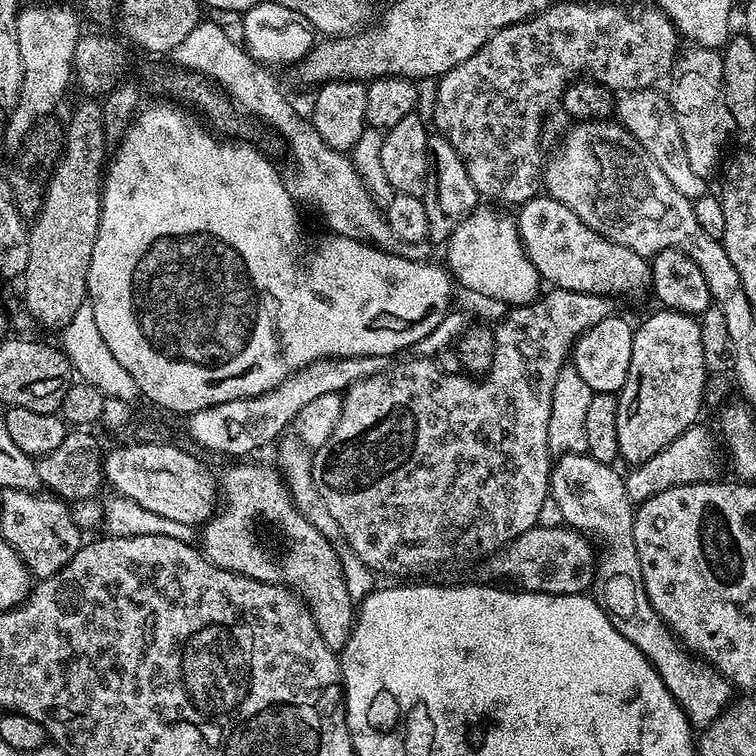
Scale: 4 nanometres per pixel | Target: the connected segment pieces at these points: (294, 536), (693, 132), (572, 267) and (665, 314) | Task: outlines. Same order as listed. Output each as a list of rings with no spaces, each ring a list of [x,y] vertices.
[[[232,462],[224,473],[219,473],[218,476],[218,496],[221,501],[225,500],[224,509],[222,507],[203,525],[200,540],[198,536],[198,544],[204,553],[204,557],[208,559],[214,566],[225,568],[231,572],[240,572],[243,576],[250,576],[255,580],[261,580],[267,584],[277,583],[278,578],[282,578],[283,583],[291,588],[293,592],[297,593],[301,600],[308,605],[308,609],[312,611],[312,617],[316,623],[316,632],[322,634],[322,642],[326,642],[329,653],[339,654],[344,651],[346,642],[352,633],[352,625],[356,623],[357,609],[354,607],[354,602],[350,598],[350,590],[346,590],[346,578],[342,574],[342,562],[340,561],[340,552],[337,545],[333,541],[327,540],[323,534],[314,526],[310,526],[310,522],[306,522],[306,518],[294,506],[292,495],[288,489],[288,483],[284,480],[281,469],[268,464],[244,464],[248,462]]]
[[[697,46],[690,49],[677,57],[671,77],[672,88],[668,90],[669,104],[678,120],[677,128],[682,133],[686,156],[694,174],[710,180],[716,168],[718,172],[721,167],[720,160],[730,136],[728,131],[733,131],[735,125],[726,106],[721,53]]]
[[[537,194],[533,200],[519,205],[518,212],[524,249],[541,277],[545,281],[553,280],[555,287],[613,298],[649,287],[650,264],[645,257],[634,254],[634,250],[626,246],[618,246],[618,242],[602,238],[602,234],[590,230],[590,226],[581,222],[578,214],[562,202],[547,194]]]
[[[659,310],[648,316],[639,325],[635,325],[632,333],[632,349],[630,350],[630,370],[626,374],[626,382],[618,393],[617,402],[617,438],[620,447],[619,459],[625,465],[635,466],[646,462],[646,458],[654,458],[658,450],[662,450],[678,434],[693,427],[697,423],[696,415],[704,404],[704,382],[706,369],[702,358],[702,334],[697,317],[687,316],[684,312]]]

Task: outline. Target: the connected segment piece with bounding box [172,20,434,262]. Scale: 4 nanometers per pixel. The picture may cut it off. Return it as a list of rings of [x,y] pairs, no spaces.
[[[208,20],[201,21],[201,24],[186,36],[185,41],[175,48],[172,58],[179,63],[179,67],[197,72],[222,87],[243,111],[245,109],[278,128],[281,136],[288,140],[298,164],[298,171],[290,178],[283,179],[286,192],[292,200],[316,204],[333,235],[362,240],[410,261],[428,262],[433,257],[431,254],[434,248],[429,241],[397,241],[389,224],[385,222],[383,211],[355,168],[351,157],[347,153],[334,150],[324,142],[313,126],[311,117],[296,110],[280,90],[277,80],[269,73],[271,71],[258,65],[220,25]]]

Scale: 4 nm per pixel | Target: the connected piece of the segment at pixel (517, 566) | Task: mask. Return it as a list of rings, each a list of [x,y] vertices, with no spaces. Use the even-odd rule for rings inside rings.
[[[536,525],[525,534],[519,535],[514,542],[500,549],[495,555],[487,557],[482,567],[492,576],[502,576],[508,580],[522,582],[527,592],[548,595],[581,595],[591,582],[594,582],[594,554],[590,541],[583,533],[567,526],[542,527]]]

